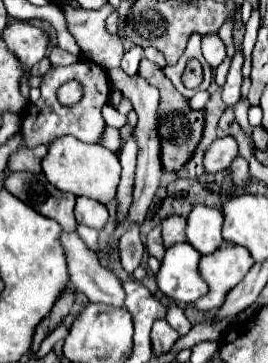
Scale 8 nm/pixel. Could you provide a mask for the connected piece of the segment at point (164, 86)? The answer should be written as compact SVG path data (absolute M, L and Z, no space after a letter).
M141 60L138 74L141 74L151 86L155 86L161 92L161 104L159 104L159 124L157 124L157 132L161 138L161 164L163 170L169 174L179 174L179 170L185 168L185 164L189 162L189 158L193 158L193 148L197 146L197 142L201 142L201 134L203 134L203 120L205 120L205 110L193 110L187 104L187 98L181 96L175 86L169 82L169 78L165 78L165 74L161 72L161 68L149 60Z

